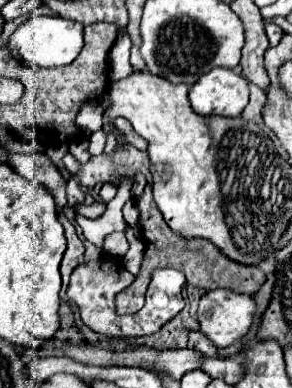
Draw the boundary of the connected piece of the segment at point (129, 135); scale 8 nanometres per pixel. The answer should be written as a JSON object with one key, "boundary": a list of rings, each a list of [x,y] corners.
{"boundary":[[[120,117],[115,119],[115,129],[123,135],[123,139],[125,139],[129,145],[133,145],[133,147],[137,147],[137,149],[141,149],[141,151],[147,149],[147,141],[143,141],[143,137],[139,137],[139,135],[135,133],[128,120],[127,123],[125,123]]]}

